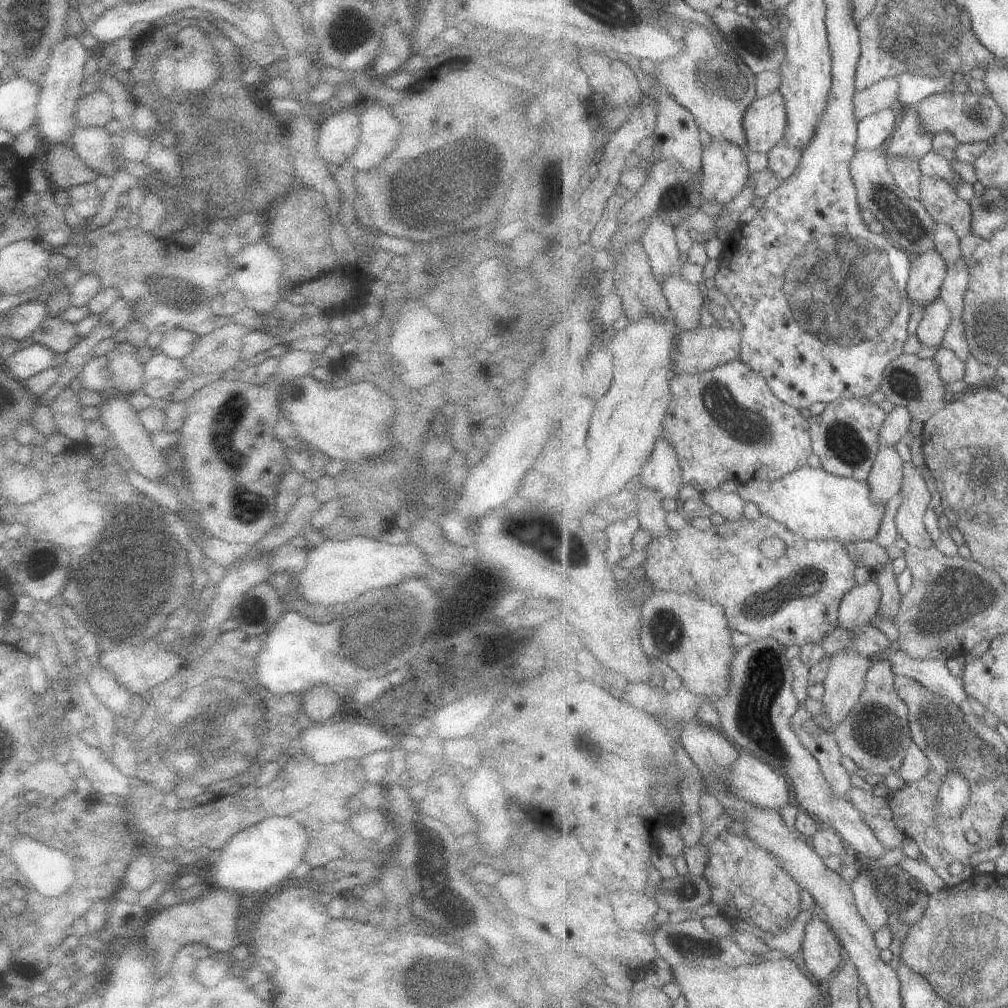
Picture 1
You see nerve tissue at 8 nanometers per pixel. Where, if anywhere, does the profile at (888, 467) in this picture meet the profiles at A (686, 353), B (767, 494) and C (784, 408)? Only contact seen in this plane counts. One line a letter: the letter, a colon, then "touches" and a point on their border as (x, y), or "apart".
A: apart
B: touches (870, 493)
C: apart

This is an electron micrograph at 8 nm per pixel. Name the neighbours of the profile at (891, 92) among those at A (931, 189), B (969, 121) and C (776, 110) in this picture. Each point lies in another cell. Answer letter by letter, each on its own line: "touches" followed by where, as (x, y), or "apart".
A: apart
B: apart
C: apart

